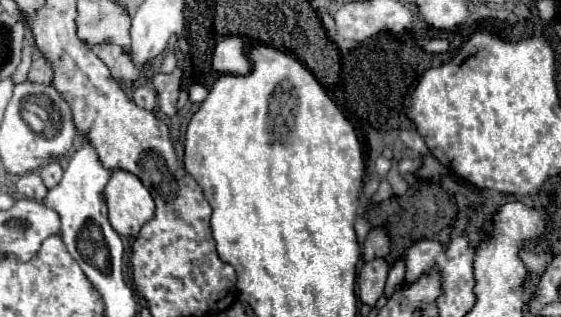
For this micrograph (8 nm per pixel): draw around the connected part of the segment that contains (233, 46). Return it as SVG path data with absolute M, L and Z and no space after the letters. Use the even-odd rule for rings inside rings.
M226 36L218 40L212 68L220 74L246 76L252 70L252 62L248 60L248 42L242 36Z

